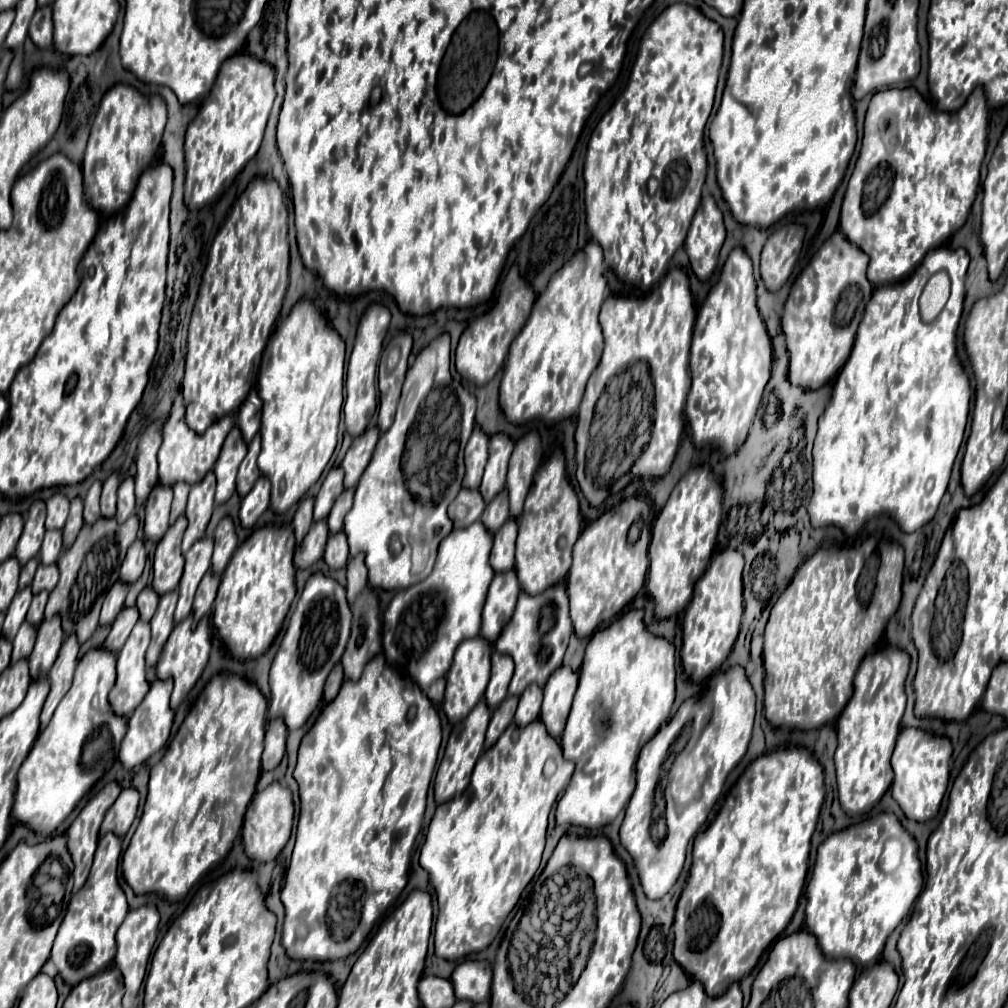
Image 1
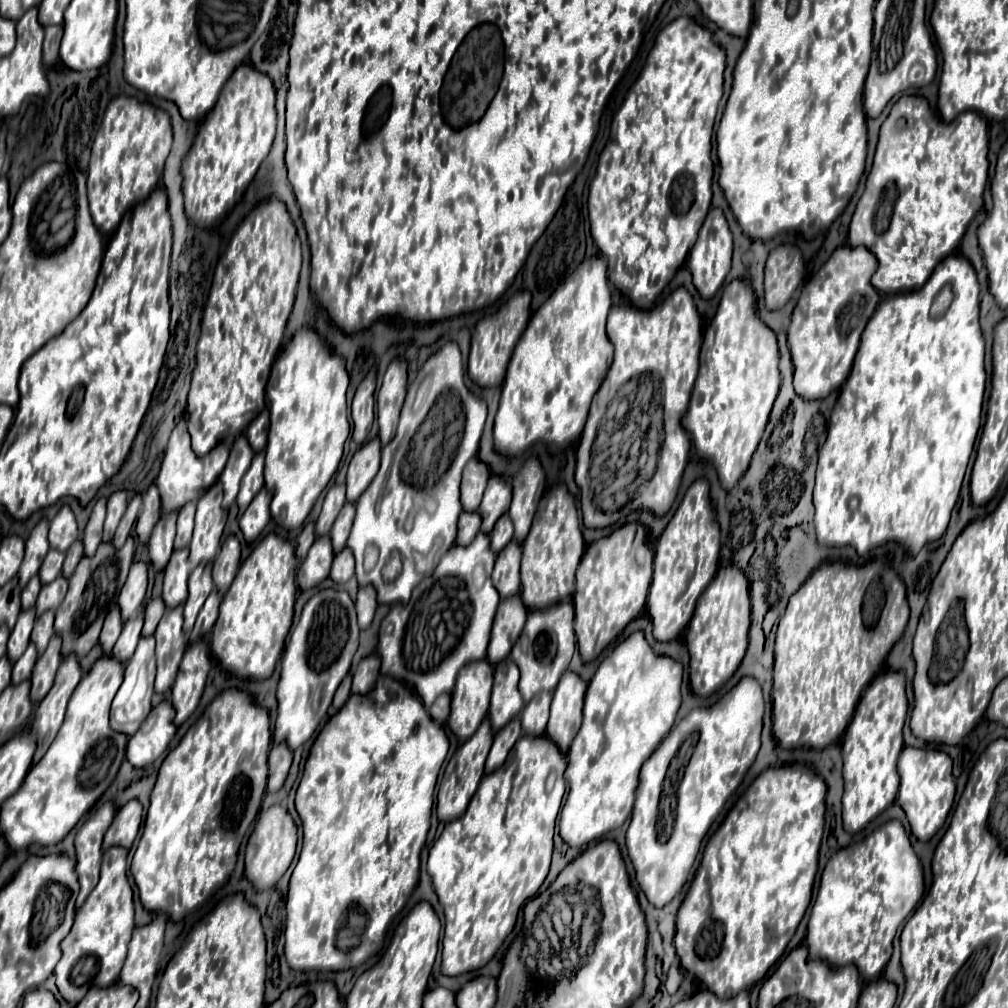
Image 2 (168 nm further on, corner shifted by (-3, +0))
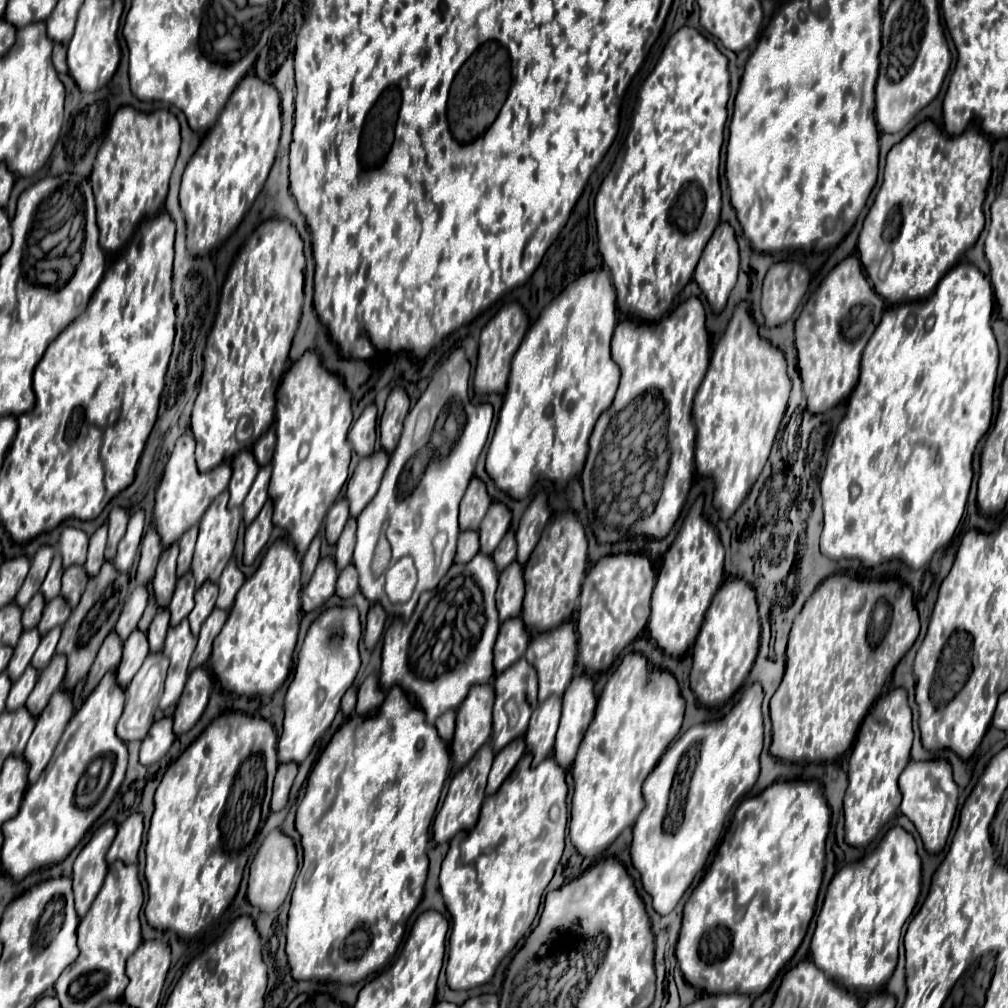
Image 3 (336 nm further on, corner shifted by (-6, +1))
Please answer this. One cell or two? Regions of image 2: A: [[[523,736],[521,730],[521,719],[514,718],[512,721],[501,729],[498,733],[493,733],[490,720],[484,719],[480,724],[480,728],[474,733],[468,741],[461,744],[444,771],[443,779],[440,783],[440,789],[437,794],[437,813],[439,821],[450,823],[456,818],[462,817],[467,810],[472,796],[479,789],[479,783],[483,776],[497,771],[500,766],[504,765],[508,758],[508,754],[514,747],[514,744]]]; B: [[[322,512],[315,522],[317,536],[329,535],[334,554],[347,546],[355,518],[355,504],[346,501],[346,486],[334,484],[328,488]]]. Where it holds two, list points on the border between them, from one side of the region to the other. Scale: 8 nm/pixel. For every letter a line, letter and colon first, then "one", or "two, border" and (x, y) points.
A: two, border (495, 734), (492, 737), (492, 742), (485, 758), (483, 769), (485, 774)
B: two, border (346, 501), (333, 521), (329, 534)

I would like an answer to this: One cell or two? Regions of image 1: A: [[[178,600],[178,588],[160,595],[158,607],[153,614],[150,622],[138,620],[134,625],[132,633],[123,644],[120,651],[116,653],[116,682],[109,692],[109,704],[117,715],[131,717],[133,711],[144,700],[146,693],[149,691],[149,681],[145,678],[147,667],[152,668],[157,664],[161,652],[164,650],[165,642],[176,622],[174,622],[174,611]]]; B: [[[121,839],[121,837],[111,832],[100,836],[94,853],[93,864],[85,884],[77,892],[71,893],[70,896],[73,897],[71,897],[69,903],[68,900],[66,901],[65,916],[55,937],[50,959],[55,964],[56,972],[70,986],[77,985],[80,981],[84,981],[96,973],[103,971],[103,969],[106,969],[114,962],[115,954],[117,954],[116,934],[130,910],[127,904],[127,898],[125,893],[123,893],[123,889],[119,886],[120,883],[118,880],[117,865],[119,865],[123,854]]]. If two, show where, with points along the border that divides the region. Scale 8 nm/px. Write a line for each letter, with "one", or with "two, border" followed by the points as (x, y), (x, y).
A: two, border (150, 622), (149, 641), (145, 650), (145, 664), (147, 666)
B: one

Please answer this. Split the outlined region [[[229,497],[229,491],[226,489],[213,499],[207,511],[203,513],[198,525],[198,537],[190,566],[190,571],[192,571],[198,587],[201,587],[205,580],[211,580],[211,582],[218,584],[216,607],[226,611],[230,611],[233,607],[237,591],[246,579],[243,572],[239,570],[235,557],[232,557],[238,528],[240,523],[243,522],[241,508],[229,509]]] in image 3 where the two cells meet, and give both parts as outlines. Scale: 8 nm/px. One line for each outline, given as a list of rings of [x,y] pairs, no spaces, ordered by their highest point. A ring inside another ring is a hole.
[[[228,489],[221,492],[219,496],[213,499],[207,511],[203,513],[203,517],[198,525],[198,537],[196,540],[196,547],[194,549],[194,556],[190,571],[193,573],[195,583],[198,587],[203,585],[205,580],[211,580],[213,583],[219,581],[221,573],[226,564],[229,563],[230,558],[233,555],[234,546],[237,540],[237,532],[242,521],[241,508],[235,507],[229,509],[228,500],[230,494]]]
[[[231,557],[229,563],[226,564],[219,577],[218,584],[218,597],[216,607],[223,610],[230,611],[233,607],[237,591],[244,584],[246,577],[243,572],[239,570],[236,564],[235,557]]]

